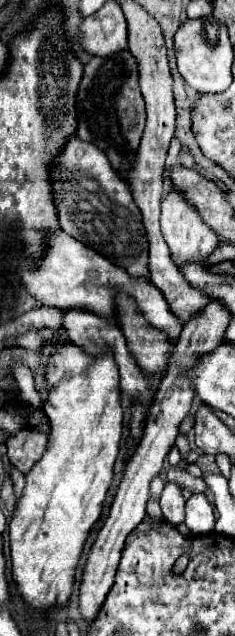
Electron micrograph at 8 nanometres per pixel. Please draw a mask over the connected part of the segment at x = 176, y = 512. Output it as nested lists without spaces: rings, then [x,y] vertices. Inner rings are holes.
[[[179,483],[165,485],[165,491],[161,495],[161,511],[169,523],[173,523],[173,525],[183,523],[185,497],[183,497],[183,487]]]

